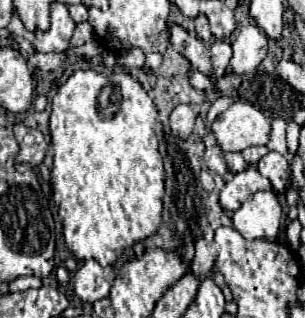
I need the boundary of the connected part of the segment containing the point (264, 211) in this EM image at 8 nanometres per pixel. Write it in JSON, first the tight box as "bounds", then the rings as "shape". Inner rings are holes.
{"bounds":[232,191,282,241],"shape":[[[258,191],[248,199],[232,217],[234,229],[244,239],[270,239],[274,241],[280,231],[282,207],[272,191]]]}

